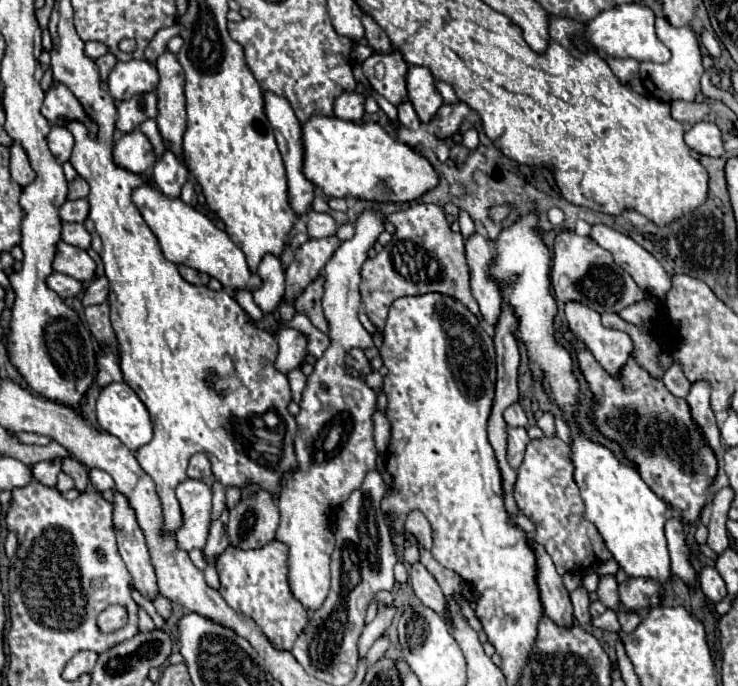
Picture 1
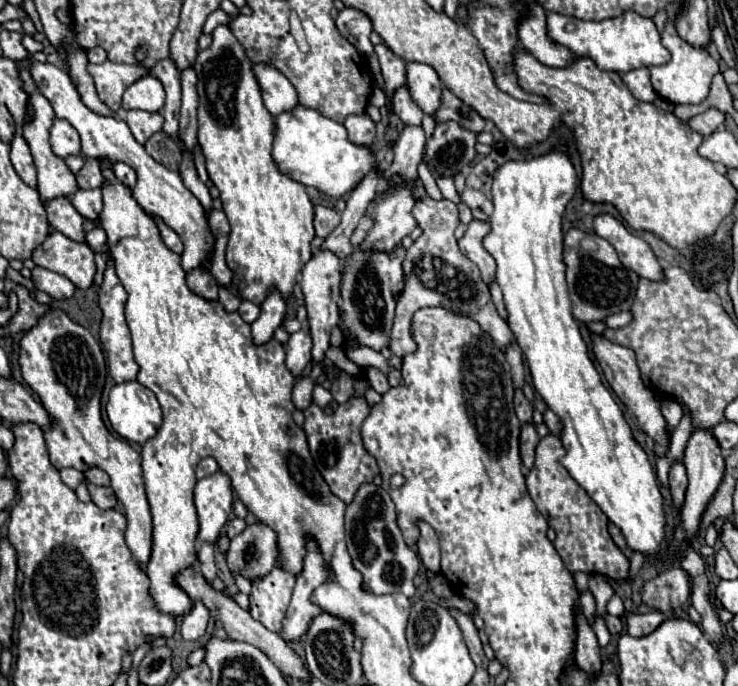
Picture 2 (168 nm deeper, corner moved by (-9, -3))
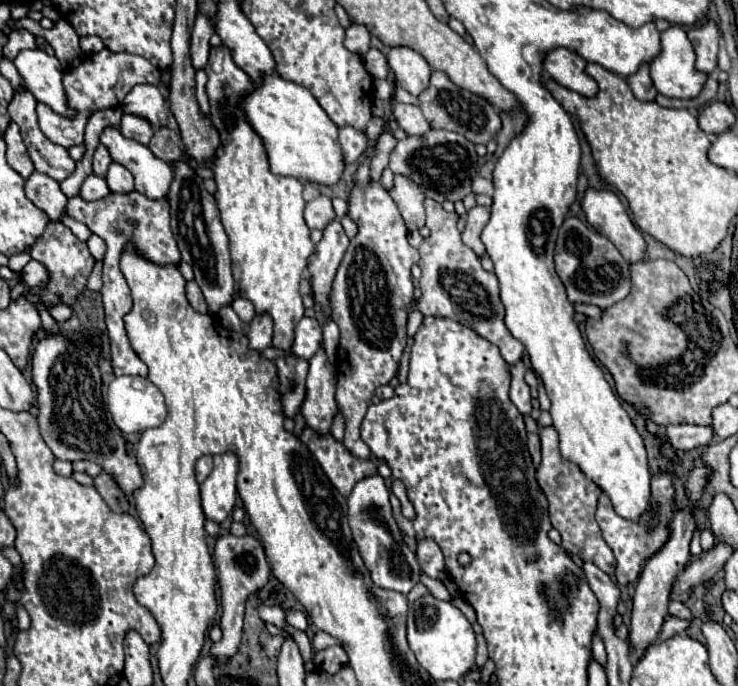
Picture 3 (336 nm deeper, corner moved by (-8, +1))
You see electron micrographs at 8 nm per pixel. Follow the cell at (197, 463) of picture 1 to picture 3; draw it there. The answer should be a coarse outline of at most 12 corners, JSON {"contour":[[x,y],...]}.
{"contour":[[202,455],[196,463],[196,479],[202,483],[210,475],[212,455]]}

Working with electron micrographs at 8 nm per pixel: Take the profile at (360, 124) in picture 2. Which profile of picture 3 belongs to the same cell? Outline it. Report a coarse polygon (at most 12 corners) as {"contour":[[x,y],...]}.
{"contour":[[350,125],[340,129],[346,163],[366,151],[370,139]]}

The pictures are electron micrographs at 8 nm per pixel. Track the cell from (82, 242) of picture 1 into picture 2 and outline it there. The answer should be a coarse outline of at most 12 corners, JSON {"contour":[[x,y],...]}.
{"contour":[[67,197],[45,201],[49,225],[85,241],[83,217]]}

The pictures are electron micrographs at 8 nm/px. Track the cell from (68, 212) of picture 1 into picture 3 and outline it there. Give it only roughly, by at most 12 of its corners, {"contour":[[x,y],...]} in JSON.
{"contour":[[88,175],[80,187],[84,201],[104,199],[110,189],[106,179]]}

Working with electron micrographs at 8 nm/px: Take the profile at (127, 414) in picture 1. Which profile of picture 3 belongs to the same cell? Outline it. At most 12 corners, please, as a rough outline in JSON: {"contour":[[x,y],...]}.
{"contour":[[116,377],[108,411],[122,433],[166,419],[164,395],[146,377]]}

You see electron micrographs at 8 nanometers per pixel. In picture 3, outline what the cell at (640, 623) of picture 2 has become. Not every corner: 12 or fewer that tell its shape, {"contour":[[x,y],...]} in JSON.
{"contour":[[666,615],[660,629],[660,641],[684,633],[690,621]]}

